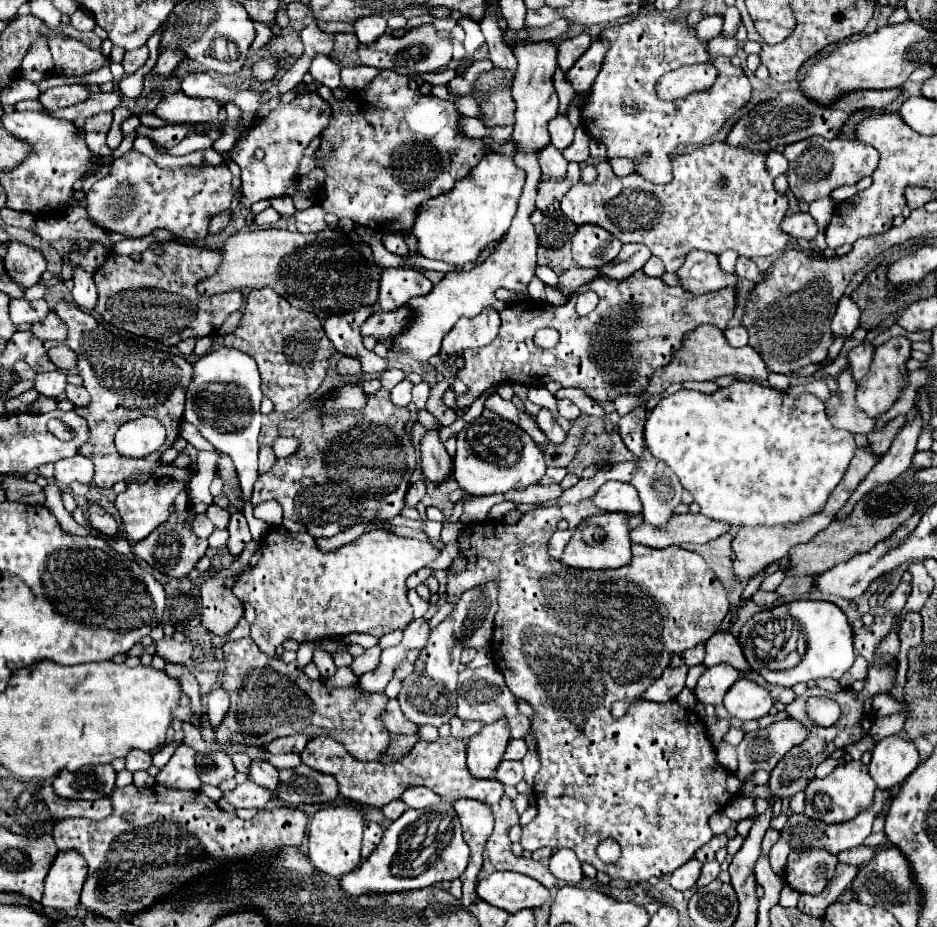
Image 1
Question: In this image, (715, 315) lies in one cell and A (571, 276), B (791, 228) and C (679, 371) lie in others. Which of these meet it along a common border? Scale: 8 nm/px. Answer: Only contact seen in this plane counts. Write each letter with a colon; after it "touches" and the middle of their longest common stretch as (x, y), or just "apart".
A: touches (583, 284)
B: apart
C: touches (679, 349)

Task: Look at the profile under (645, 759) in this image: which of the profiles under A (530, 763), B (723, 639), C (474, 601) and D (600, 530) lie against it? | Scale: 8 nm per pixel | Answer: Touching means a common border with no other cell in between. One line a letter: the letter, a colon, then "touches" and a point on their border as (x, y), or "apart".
A: touches (539, 767)
B: touches (712, 636)
C: touches (496, 601)
D: touches (599, 569)

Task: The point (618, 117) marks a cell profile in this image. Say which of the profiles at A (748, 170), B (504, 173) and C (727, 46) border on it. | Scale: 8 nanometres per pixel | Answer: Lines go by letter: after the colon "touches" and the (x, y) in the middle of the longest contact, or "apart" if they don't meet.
A: touches (658, 183)
B: apart
C: touches (716, 56)

